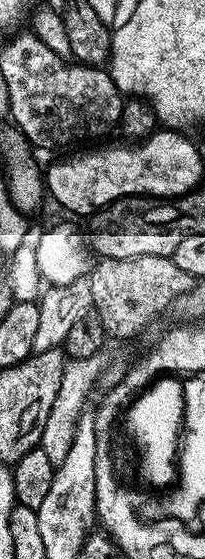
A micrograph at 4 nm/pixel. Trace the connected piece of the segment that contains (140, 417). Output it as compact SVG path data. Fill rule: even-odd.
M172 369L157 372L147 378L149 388L137 390L129 396L121 428L117 434L117 444L103 444L103 454L117 454L119 458L119 484L125 484L129 490L155 488L171 478L171 452L173 444L179 438L179 410L181 396L177 386L177 374ZM137 446L141 449L141 467L137 470Z

